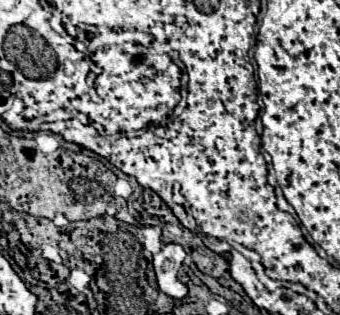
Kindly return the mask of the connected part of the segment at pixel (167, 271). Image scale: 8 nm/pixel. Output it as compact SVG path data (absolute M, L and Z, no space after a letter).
M167 243L153 257L153 267L155 267L159 289L175 299L181 299L187 295L187 287L177 281L177 271L181 269L185 257L187 257L187 253L177 243Z

